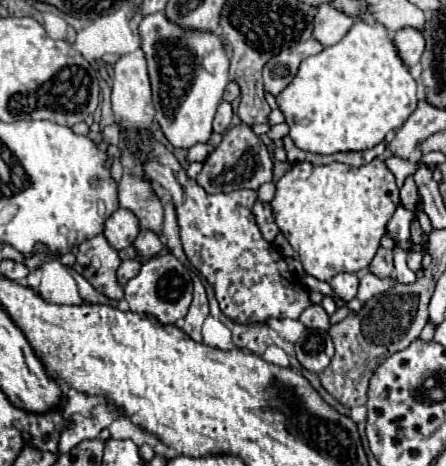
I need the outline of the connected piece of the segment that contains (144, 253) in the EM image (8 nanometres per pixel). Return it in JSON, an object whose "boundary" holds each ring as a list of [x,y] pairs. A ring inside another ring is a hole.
{"boundary":[[[141,230],[141,234],[139,234],[137,240],[133,242],[133,246],[137,248],[141,262],[153,258],[157,252],[163,250],[163,244],[161,244],[161,240],[159,240],[159,234],[153,232],[153,230]]]}

